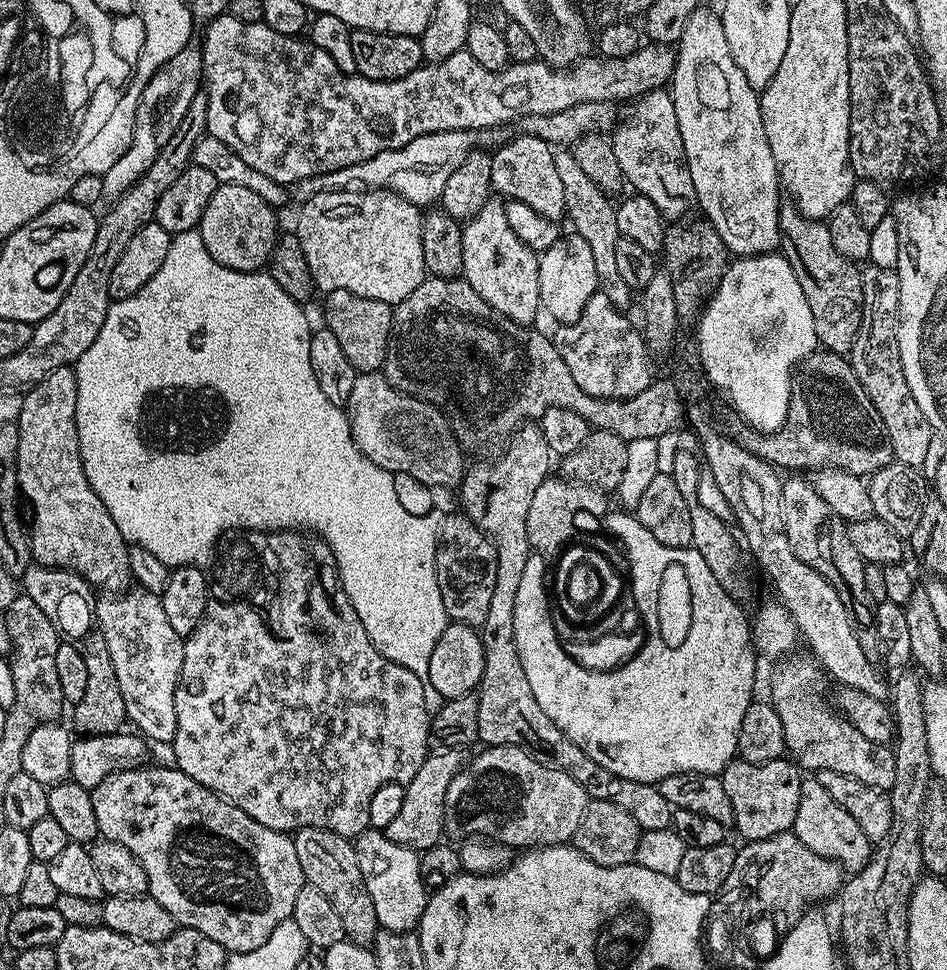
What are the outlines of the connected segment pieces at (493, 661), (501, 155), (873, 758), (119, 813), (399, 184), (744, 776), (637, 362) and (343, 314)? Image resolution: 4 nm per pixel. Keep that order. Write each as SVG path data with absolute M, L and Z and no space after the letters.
M529 422L516 429L507 441L504 453L497 458L496 464L488 464L481 472L465 471L464 479L458 485L460 491L460 504L463 515L469 516L482 530L484 535L491 540L496 557L498 558L498 578L494 578L494 594L490 594L490 606L486 610L486 622L482 622L478 629L482 638L482 650L486 654L486 666L482 670L480 687L478 689L478 732L479 743L484 746L493 744L509 744L515 748L521 748L528 752L542 766L550 766L554 770L562 770L574 778L586 790L589 797L593 800L602 802L614 802L614 806L622 806L634 822L640 824L644 832L650 830L662 830L672 827L672 804L662 798L659 787L655 784L646 782L634 782L630 778L622 778L618 774L610 774L606 766L598 766L594 758L590 758L546 714L542 711L542 706L538 706L538 698L534 698L534 690L530 690L530 681L526 678L526 670L522 670L522 658L518 658L518 646L514 638L514 598L518 594L518 586L522 582L522 573L526 570L528 557L533 555L530 546L530 538L526 538L526 513L530 510L530 501L534 499L534 490L542 486L544 480L549 479L548 463L554 460L554 454L546 446L546 437L542 435L539 423Z
M516 134L513 140L512 137L505 139L491 153L491 157L490 178L493 193L509 200L526 202L530 210L538 210L538 214L551 220L560 222L565 219L568 207L562 194L562 181L558 179L558 170L554 166L553 145L537 136Z
M788 654L779 661L780 664L772 672L772 697L770 703L775 708L778 718L782 718L782 730L784 731L784 746L787 755L801 769L809 768L812 774L822 770L834 770L834 774L846 774L850 778L858 778L858 782L866 782L866 786L887 790L894 786L894 751L891 747L875 744L866 738L866 734L858 734L858 730L839 711L830 709L824 705L820 695L824 692L824 680L826 673L811 655L796 656Z
M175 766L148 767L115 772L91 789L100 836L126 846L142 862L148 879L147 895L166 906L179 927L193 928L206 938L214 938L229 954L258 950L274 934L274 926L291 917L298 890L306 883L292 836L254 822L250 814L194 782Z
M476 130L426 134L422 138L414 138L414 142L406 142L406 146L401 148L382 150L382 154L374 154L374 158L366 158L366 162L361 164L300 180L294 186L294 196L297 196L297 201L303 202L323 192L362 192L384 188L387 192L398 193L411 204L432 206L439 201L442 190L446 190L450 174L454 174L454 170L479 145L476 143L480 136L481 133Z
M733 758L724 771L719 773L722 786L726 790L726 798L730 798L730 810L732 811L732 824L736 832L741 836L741 841L761 840L762 838L774 838L774 834L782 834L792 830L794 814L798 812L798 794L800 793L800 781L802 772L791 759L781 758L771 760L765 764L751 764L739 758Z
M597 290L582 307L577 321L556 328L554 343L558 354L562 354L562 362L574 374L574 382L594 398L629 400L634 394L642 394L654 379L641 329L637 325L635 328L620 312L623 311L618 305Z
M334 290L324 299L323 323L338 338L346 358L356 367L357 373L374 372L383 369L384 355L388 349L388 339L392 337L393 305L378 302L374 298L362 298L350 294L350 290Z

